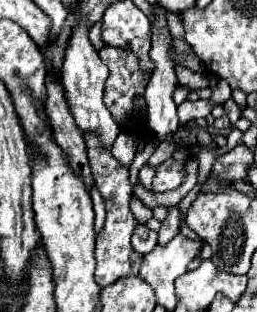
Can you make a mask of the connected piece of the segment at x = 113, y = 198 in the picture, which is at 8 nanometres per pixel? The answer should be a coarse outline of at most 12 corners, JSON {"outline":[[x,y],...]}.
{"outline":[[85,137],[107,211],[97,237],[95,281],[129,273],[135,225],[129,169]]}

